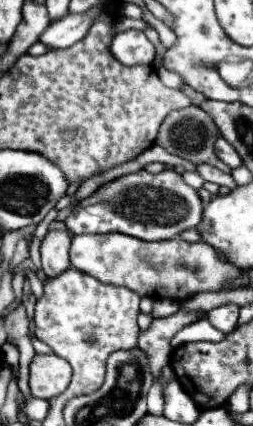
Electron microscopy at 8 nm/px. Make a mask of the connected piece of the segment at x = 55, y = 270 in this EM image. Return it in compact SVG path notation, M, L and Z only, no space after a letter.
M49 230L41 244L41 262L47 278L55 278L69 268L69 244L67 230Z

